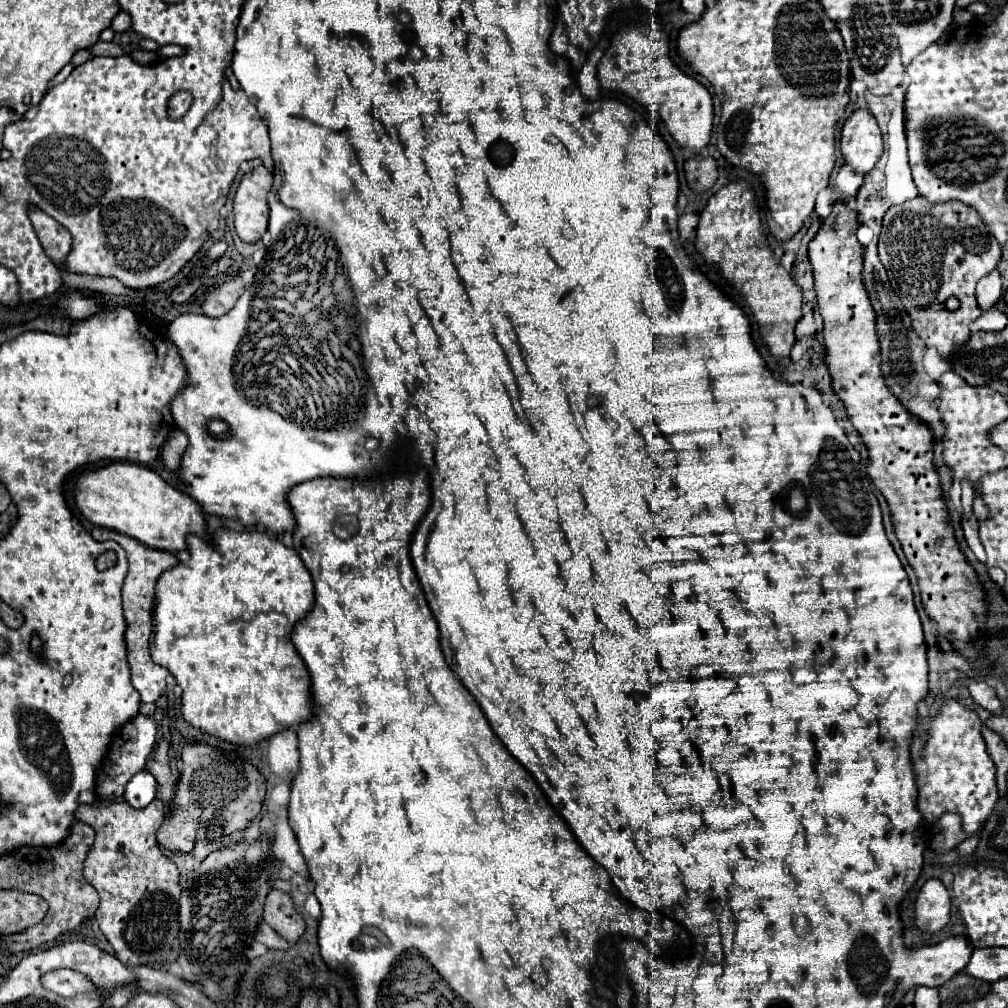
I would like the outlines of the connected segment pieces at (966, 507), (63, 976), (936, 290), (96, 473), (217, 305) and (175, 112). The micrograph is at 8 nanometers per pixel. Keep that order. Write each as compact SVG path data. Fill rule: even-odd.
M963 480L961 482L961 488L963 488L963 494L961 494L961 502L963 502L964 520L972 515L973 498L975 498L975 492L971 488L971 482Z
M53 970L53 972L47 972L43 976L43 986L59 996L65 996L65 998L71 998L79 992L97 992L97 988L81 974L73 972L73 970Z
M917 196L887 210L879 236L879 260L887 270L895 294L913 320L913 330L925 340L927 348L937 348L937 352L947 358L971 336L971 322L981 314L975 300L975 286L997 268L1001 246L975 208L961 202L931 204ZM949 296L959 298L959 310L949 312L945 308Z
M111 462L95 470L85 470L75 480L73 498L77 510L95 526L127 534L149 548L179 552L187 548L185 538L189 532L199 536L207 534L201 506L141 464Z
M233 276L231 282L223 284L213 294L207 296L207 300L203 304L203 314L211 316L211 318L219 318L219 316L227 314L235 306L243 288L245 288L245 280L241 276Z
M177 92L177 94L173 94L171 100L169 100L169 118L171 120L183 118L183 114L187 114L191 102L193 102L193 96L189 92Z

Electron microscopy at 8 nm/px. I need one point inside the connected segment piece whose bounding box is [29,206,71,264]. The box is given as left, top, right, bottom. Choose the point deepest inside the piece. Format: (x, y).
(56, 241)

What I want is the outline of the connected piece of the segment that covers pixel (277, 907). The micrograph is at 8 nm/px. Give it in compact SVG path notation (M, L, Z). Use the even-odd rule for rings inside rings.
M271 890L269 892L269 900L267 900L267 906L265 906L263 920L277 934L281 934L289 944L295 944L299 940L299 936L303 934L303 930L305 930L305 922L293 910L289 894L285 894L281 890Z

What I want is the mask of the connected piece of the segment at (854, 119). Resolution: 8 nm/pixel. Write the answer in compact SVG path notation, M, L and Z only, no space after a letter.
M867 108L855 110L843 124L841 154L855 172L867 174L883 154L883 140L877 120Z

